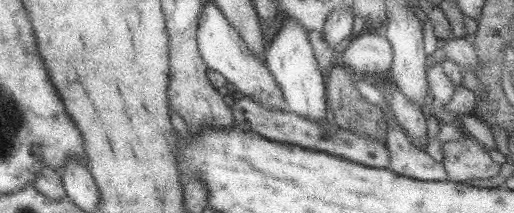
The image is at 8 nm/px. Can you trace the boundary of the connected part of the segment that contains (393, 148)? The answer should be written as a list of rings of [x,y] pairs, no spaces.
[[[384,112],[385,126],[388,128],[386,146],[391,158],[388,169],[416,180],[438,182],[452,180],[443,162],[437,162],[426,151],[414,147],[414,144],[400,130],[399,123],[393,116],[395,116],[393,112],[391,115]]]

